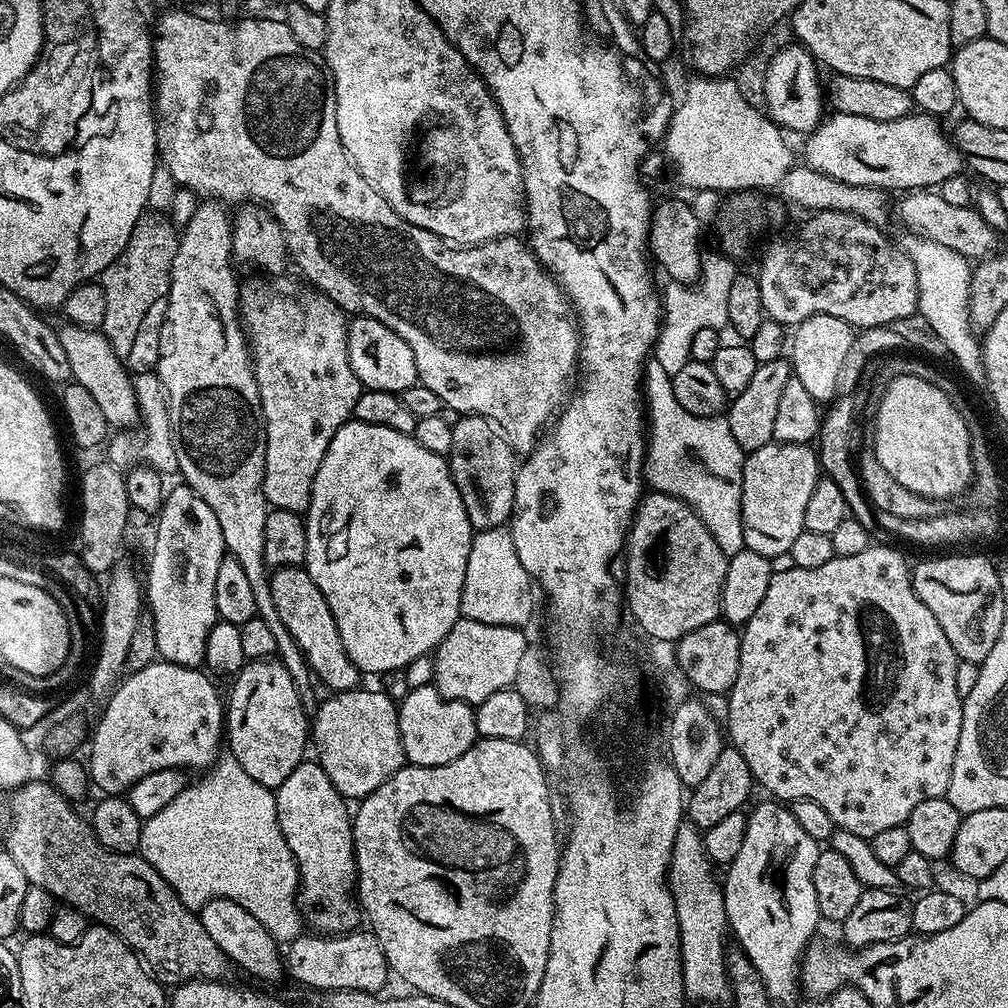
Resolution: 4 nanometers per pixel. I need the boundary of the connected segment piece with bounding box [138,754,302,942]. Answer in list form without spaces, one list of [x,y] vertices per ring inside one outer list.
[[[230,754],[221,755],[201,776],[204,777],[197,784],[196,781],[189,783],[170,806],[162,806],[158,814],[144,821],[139,855],[162,874],[188,908],[198,910],[206,902],[218,898],[233,900],[242,906],[242,910],[250,910],[250,914],[254,914],[254,918],[258,918],[278,942],[295,940],[302,932],[298,903],[300,871],[294,854],[290,854],[290,846],[286,846],[286,838],[276,817],[275,791],[254,782],[254,778],[250,778]]]

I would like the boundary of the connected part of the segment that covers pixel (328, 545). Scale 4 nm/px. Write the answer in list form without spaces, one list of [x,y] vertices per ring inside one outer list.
[[[355,418],[349,420],[347,424],[343,424],[338,430],[338,434],[334,434],[334,438],[330,438],[330,446],[326,450],[326,458],[322,458],[322,466],[318,466],[318,474],[314,478],[314,486],[312,487],[310,506],[306,513],[306,523],[308,533],[306,534],[306,558],[304,559],[304,564],[310,574],[310,578],[314,578],[318,590],[322,590],[322,594],[330,606],[330,614],[334,614],[334,622],[338,626],[338,634],[342,638],[342,646],[346,650],[350,662],[354,662],[354,666],[360,669],[361,673],[377,672],[377,674],[383,674],[385,672],[399,672],[406,669],[408,664],[414,662],[419,656],[429,655],[429,653],[435,650],[442,642],[442,638],[446,638],[446,634],[450,634],[454,622],[461,619],[460,599],[462,598],[462,586],[466,578],[466,558],[470,558],[470,546],[472,545],[474,529],[470,518],[466,518],[466,506],[462,506],[462,494],[458,494],[458,486],[454,486],[454,478],[452,477],[452,471],[448,469],[447,459],[434,454],[434,450],[426,450],[426,446],[422,446],[417,442],[415,435],[399,432],[398,430],[390,430],[390,426],[370,426],[366,422]]]

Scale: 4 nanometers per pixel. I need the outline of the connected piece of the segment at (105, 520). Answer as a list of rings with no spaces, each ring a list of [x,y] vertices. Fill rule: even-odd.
[[[111,462],[105,464],[92,464],[84,472],[80,480],[80,504],[84,509],[80,512],[80,548],[78,555],[91,572],[97,574],[111,573],[117,567],[116,559],[120,556],[120,547],[124,544],[124,531],[128,528],[128,512],[130,505],[124,485],[125,473]]]

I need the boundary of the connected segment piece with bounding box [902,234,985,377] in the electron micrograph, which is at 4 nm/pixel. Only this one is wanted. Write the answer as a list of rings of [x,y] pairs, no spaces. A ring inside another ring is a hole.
[[[911,234],[905,237],[905,240],[902,240],[902,247],[910,262],[914,262],[914,270],[918,278],[920,303],[918,312],[930,322],[934,334],[942,338],[949,357],[952,360],[956,359],[957,366],[968,376],[983,377],[985,370],[982,344],[974,333],[972,323],[968,320],[973,265],[962,254],[941,246],[938,242],[930,242],[926,238]]]

